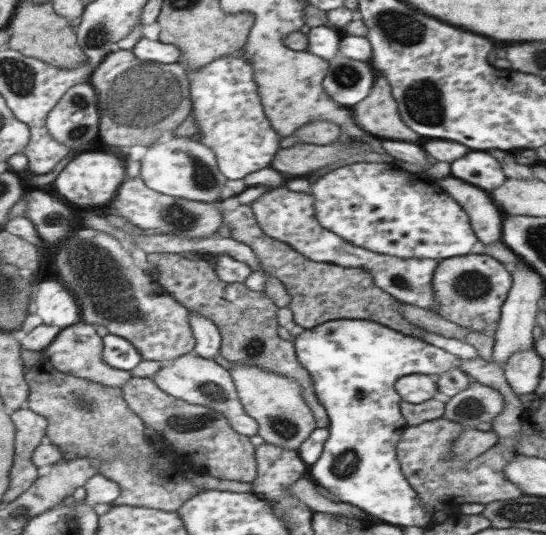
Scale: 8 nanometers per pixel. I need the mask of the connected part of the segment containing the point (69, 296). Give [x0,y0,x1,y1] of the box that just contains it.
[33,281,82,327]

